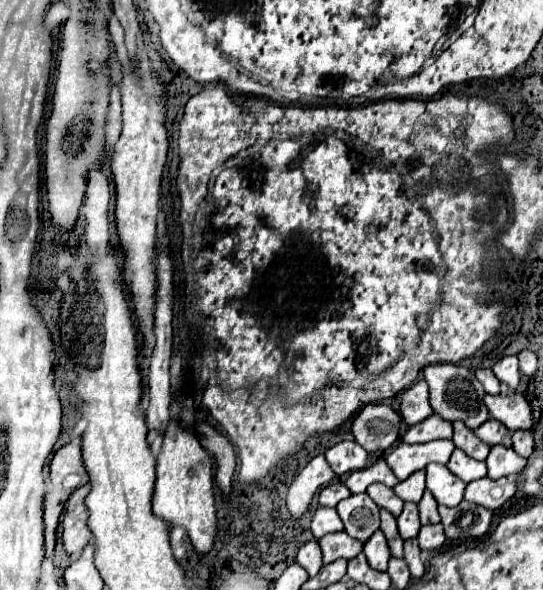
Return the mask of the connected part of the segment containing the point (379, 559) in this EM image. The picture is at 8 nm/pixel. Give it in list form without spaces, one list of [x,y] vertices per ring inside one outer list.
[[[381,530],[373,532],[373,536],[365,542],[365,548],[363,548],[367,560],[369,560],[369,566],[373,570],[379,570],[379,572],[385,572],[387,570],[387,562],[391,558],[391,552],[387,548],[387,540],[383,536]]]

